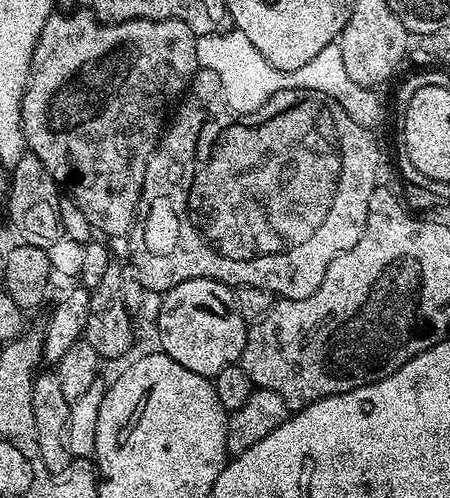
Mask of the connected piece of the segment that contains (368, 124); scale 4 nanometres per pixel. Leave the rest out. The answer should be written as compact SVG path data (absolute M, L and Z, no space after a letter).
M230 28L223 34L203 34L197 39L197 64L202 71L210 70L217 77L221 85L221 94L230 111L234 114L250 114L263 104L271 96L275 96L284 90L303 90L306 88L323 88L327 96L331 96L344 108L347 116L355 120L364 130L377 132L377 129L385 122L385 102L380 98L378 91L371 86L355 84L343 65L343 52L337 42L327 44L323 52L319 52L312 60L307 60L303 68L294 70L280 70L275 68L243 36L243 32L236 28Z

